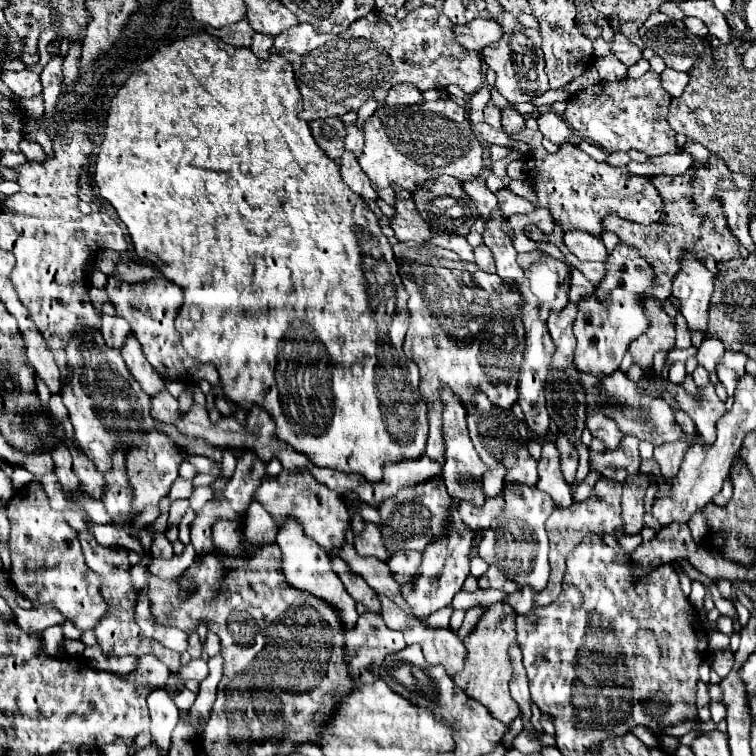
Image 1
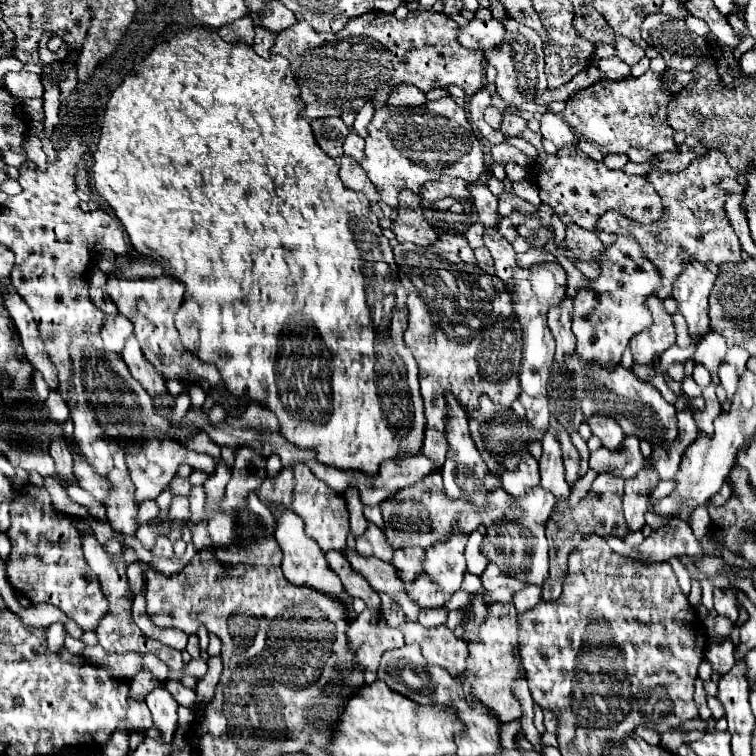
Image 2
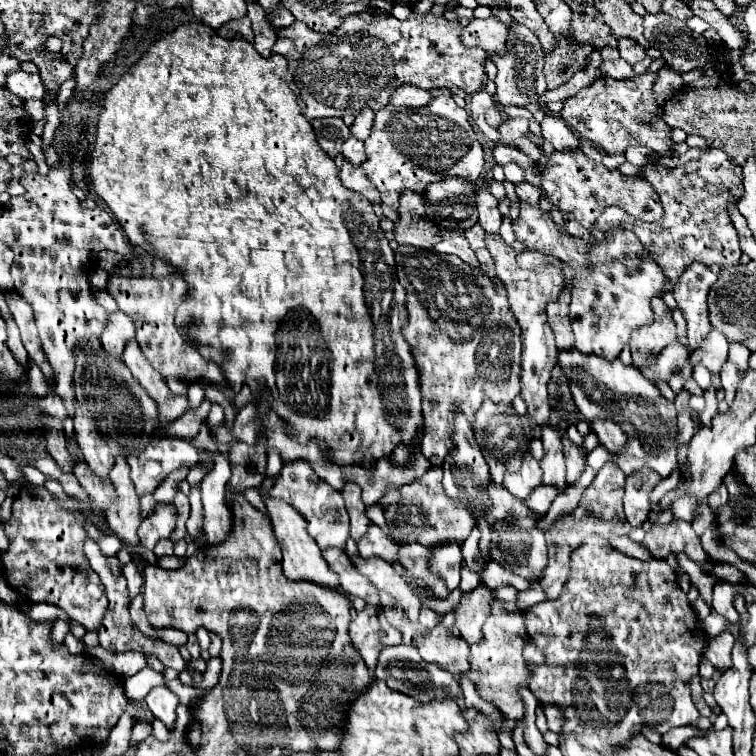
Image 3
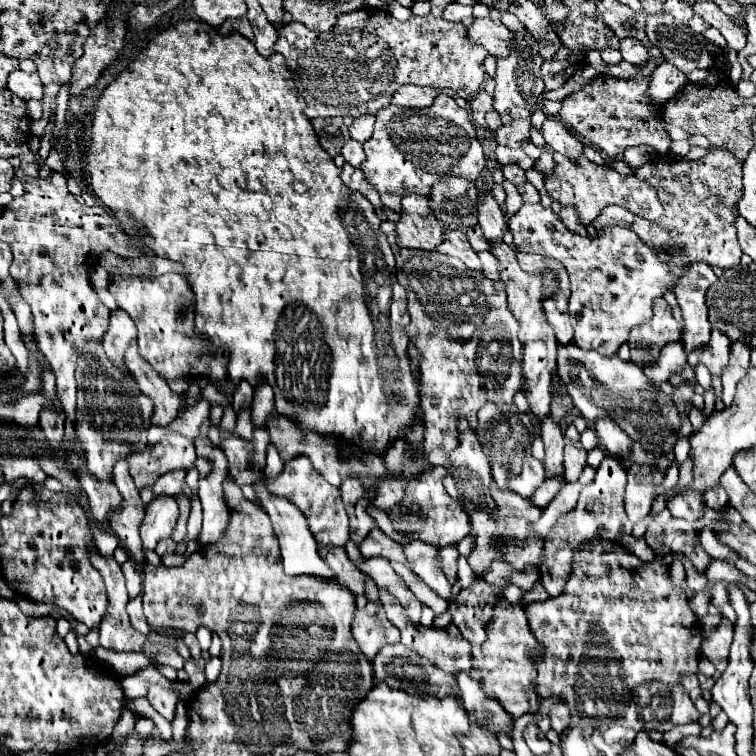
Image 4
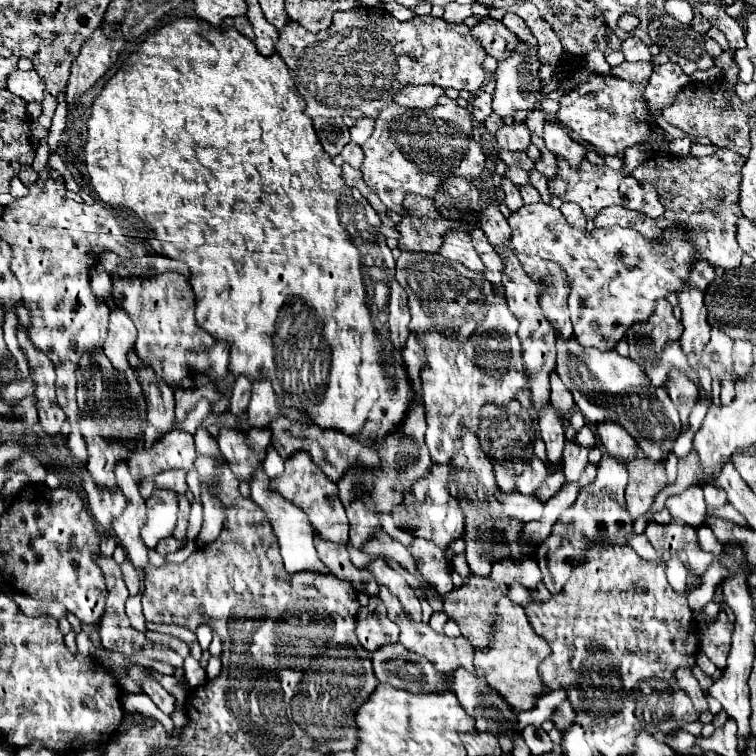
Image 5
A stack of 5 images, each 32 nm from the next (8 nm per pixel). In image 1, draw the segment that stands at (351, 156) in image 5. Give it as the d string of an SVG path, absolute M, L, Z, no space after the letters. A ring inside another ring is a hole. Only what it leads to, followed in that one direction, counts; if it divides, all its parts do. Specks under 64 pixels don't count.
M350 124L346 128L348 128L348 134L346 134L346 140L344 140L344 150L352 152L352 154L356 154L356 158L360 158L362 148L364 148L364 136L354 124Z

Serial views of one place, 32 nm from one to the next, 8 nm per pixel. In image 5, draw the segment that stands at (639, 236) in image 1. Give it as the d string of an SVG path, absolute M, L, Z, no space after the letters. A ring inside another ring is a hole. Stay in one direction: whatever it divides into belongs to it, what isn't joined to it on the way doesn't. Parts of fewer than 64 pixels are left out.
M716 150L712 156L694 158L694 156L672 156L672 154L656 154L648 160L644 160L640 166L632 170L632 176L636 180L650 182L662 202L670 202L664 206L664 214L660 218L648 218L636 210L628 208L606 208L606 214L598 214L594 218L596 228L604 226L628 226L634 230L640 230L646 238L660 238L666 228L672 224L684 224L688 228L688 238L696 244L700 250L700 258L712 262L714 266L722 266L724 270L732 270L740 266L740 260L744 256L742 248L736 240L736 224L744 218L740 210L740 172L746 158L732 152L732 150Z

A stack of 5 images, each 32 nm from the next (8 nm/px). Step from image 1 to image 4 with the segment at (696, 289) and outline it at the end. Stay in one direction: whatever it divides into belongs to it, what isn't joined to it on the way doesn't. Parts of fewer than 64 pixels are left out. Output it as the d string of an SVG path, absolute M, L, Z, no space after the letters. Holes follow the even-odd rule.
M696 262L688 266L688 276L680 280L680 288L676 288L674 292L678 306L682 308L682 318L684 318L682 344L686 352L700 350L710 340L712 326L708 322L704 296L714 280L716 274L712 272L712 266L704 262Z

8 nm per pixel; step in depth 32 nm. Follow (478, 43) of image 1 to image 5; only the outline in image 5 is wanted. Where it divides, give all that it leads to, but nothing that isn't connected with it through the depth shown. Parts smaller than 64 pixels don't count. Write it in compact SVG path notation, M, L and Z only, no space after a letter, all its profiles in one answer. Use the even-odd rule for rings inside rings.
M492 16L482 18L480 24L476 24L472 28L472 36L476 36L476 40L484 48L484 52L496 60L506 60L520 44L518 36L512 34L502 24L502 20L496 20Z

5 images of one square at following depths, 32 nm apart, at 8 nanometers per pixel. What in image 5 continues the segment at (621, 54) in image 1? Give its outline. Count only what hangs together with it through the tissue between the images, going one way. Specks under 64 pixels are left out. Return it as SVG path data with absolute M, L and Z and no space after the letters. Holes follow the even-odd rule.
M636 36L622 42L622 52L624 52L628 62L650 62L652 60L652 54L650 54L648 46Z

